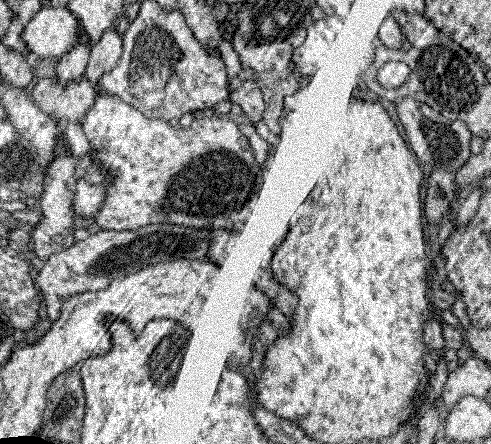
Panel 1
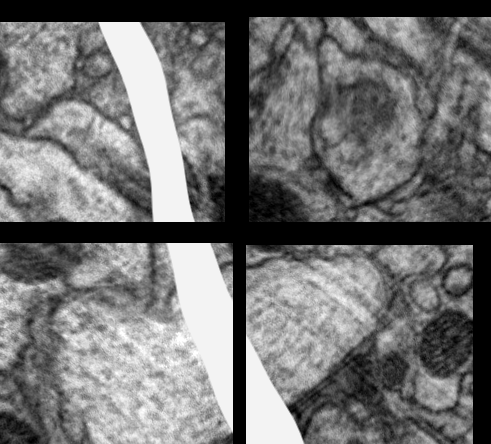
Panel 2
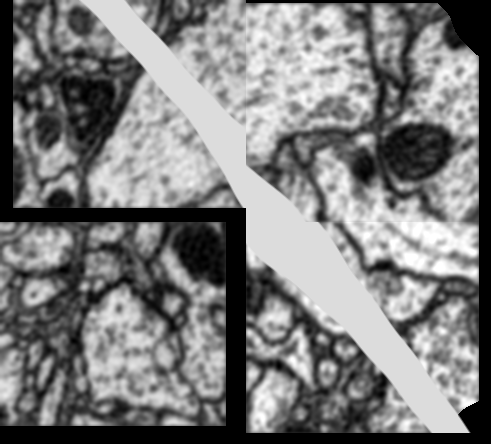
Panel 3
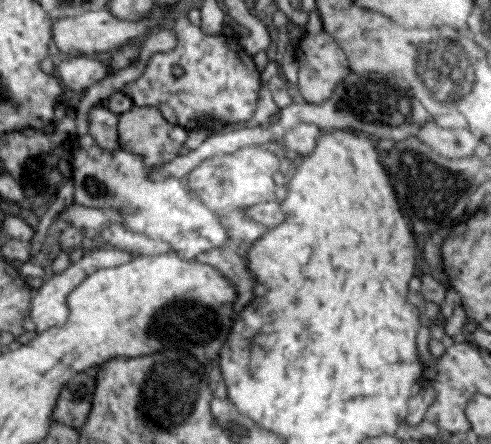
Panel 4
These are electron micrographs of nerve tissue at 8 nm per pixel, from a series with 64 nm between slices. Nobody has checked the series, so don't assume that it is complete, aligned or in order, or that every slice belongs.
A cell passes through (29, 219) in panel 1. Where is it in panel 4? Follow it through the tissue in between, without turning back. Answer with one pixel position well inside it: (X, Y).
(70, 239)

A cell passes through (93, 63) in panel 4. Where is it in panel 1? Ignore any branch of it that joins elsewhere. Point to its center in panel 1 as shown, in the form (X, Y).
(108, 51)

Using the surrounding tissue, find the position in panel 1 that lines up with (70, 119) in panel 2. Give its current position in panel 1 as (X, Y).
(55, 279)

